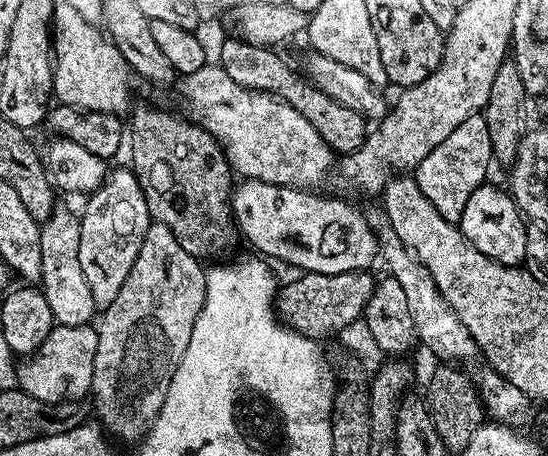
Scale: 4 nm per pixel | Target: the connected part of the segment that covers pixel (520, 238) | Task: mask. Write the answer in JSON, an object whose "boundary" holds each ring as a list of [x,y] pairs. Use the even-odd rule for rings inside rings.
{"boundary":[[[485,181],[478,189],[474,189],[474,193],[470,193],[470,201],[466,201],[466,209],[462,209],[458,226],[470,245],[478,249],[478,253],[486,253],[486,257],[502,265],[519,267],[527,260],[526,219],[505,188],[503,191],[500,187],[491,187],[491,182]]]}

